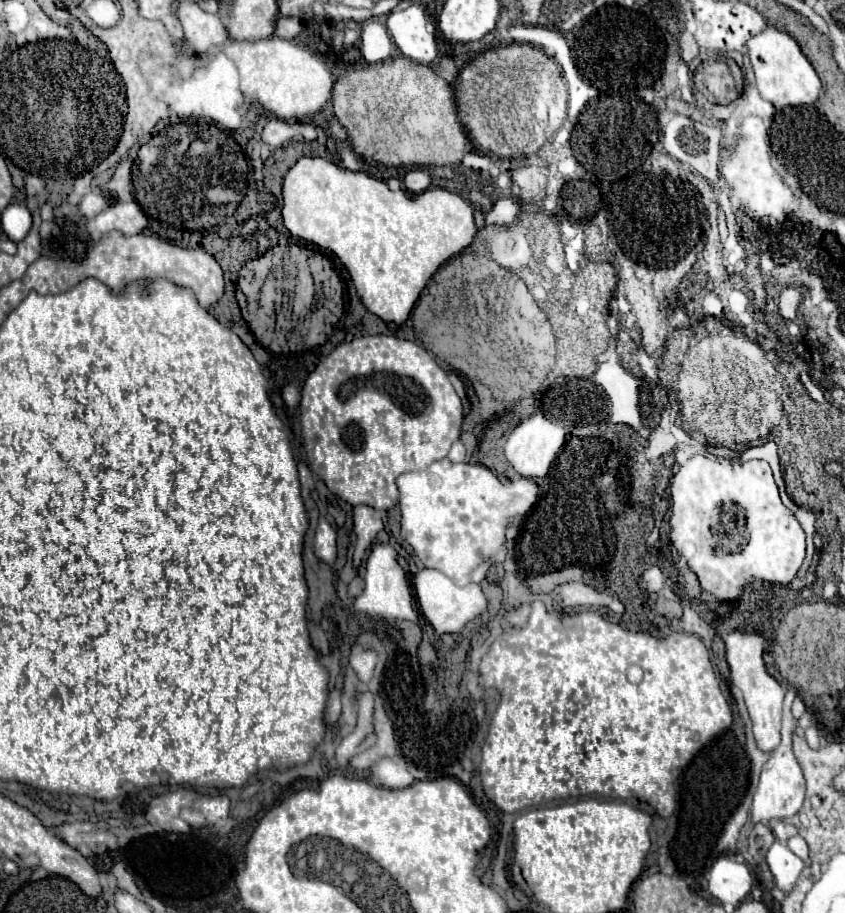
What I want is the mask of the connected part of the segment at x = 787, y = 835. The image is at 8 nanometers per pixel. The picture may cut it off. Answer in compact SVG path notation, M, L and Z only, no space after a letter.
M773 819L773 821L769 823L769 827L771 827L773 835L779 837L779 839L783 839L783 841L789 841L793 835L797 835L797 827L795 827L795 825L783 823L783 821L777 821L777 819Z

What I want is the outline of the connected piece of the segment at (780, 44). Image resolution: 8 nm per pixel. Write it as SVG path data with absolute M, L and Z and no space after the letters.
M765 25L765 29L747 43L749 49L749 61L757 79L757 89L763 99L771 101L775 109L793 107L793 105L813 105L821 91L821 81L809 63L809 59L803 55L799 43L787 33L773 25Z

